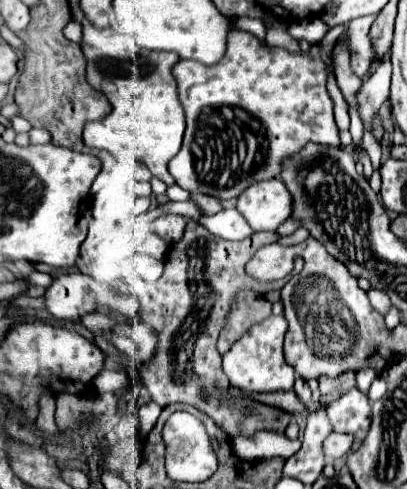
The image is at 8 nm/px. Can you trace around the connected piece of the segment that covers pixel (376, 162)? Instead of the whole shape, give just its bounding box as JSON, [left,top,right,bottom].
[362,127,380,171]

